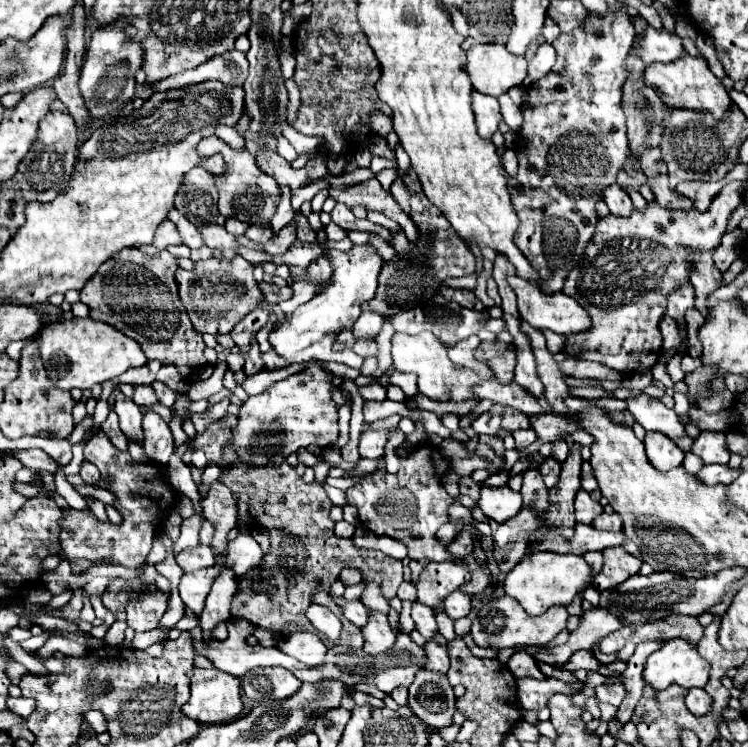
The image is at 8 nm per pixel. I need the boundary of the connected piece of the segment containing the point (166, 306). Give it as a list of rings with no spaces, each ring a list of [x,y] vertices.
[[[137,248],[121,250],[121,254],[115,254],[113,258],[109,258],[109,262],[101,264],[97,274],[89,278],[89,282],[81,290],[81,302],[91,308],[89,316],[93,320],[117,326],[117,330],[121,330],[141,346],[145,356],[157,358],[165,366],[171,364],[181,372],[183,378],[189,378],[195,368],[205,366],[207,360],[203,356],[205,342],[193,326],[181,326],[181,330],[173,330],[173,322],[191,322],[187,312],[179,312],[179,292],[175,282],[177,270],[177,258],[169,252],[147,256]]]

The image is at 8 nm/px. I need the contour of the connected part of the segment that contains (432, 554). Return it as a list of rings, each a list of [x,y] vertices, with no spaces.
[[[419,444],[413,452],[401,458],[401,468],[397,474],[379,470],[377,474],[365,476],[359,486],[347,490],[347,504],[359,510],[359,520],[377,536],[391,536],[401,540],[409,548],[409,556],[427,566],[429,562],[453,560],[455,556],[447,550],[443,542],[435,538],[441,524],[449,520],[451,496],[443,490],[441,478],[449,470],[447,460],[441,456],[439,448],[431,444]]]

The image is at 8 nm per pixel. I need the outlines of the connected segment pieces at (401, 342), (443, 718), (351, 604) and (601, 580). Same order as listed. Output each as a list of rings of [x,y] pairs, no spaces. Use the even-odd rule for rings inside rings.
[[[421,332],[417,336],[409,334],[395,334],[393,340],[393,364],[399,372],[413,372],[417,374],[417,388],[421,394],[429,396],[437,402],[465,402],[465,400],[477,400],[473,386],[479,384],[479,376],[471,368],[457,366],[447,356],[447,346],[441,344],[431,332]]]
[[[419,670],[409,686],[409,706],[425,724],[449,726],[455,714],[455,696],[447,674]]]
[[[335,598],[335,602],[341,606],[345,618],[353,622],[355,626],[363,628],[369,622],[369,608],[363,606],[360,600],[348,601],[345,598]]]
[[[621,546],[605,548],[603,556],[605,556],[605,564],[595,578],[595,586],[599,590],[609,590],[609,588],[625,582],[627,578],[635,576],[643,564],[639,558],[625,552],[625,548],[621,548]]]

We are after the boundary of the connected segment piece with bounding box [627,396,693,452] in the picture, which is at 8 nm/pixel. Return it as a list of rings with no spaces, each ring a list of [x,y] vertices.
[[[633,396],[627,400],[627,410],[635,416],[635,420],[645,430],[659,430],[669,434],[683,452],[689,452],[693,446],[693,438],[685,432],[685,424],[677,416],[675,410],[669,410],[665,404],[657,402],[651,396]]]

